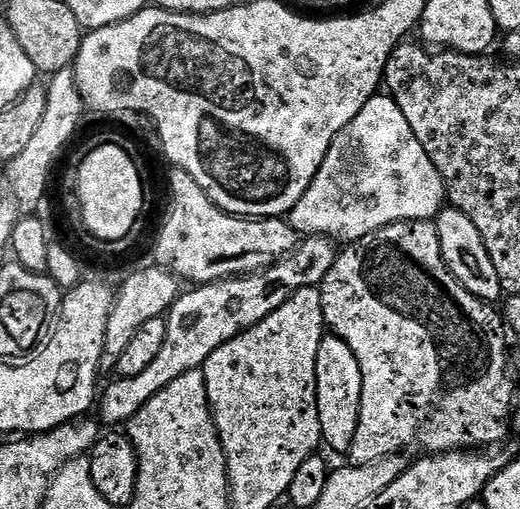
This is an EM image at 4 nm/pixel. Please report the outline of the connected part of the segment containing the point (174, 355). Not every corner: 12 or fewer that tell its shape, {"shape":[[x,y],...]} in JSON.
{"shape":[[306,236],[267,270],[189,287],[163,351],[118,376],[100,420],[124,426],[179,375],[320,286],[338,246]]}

